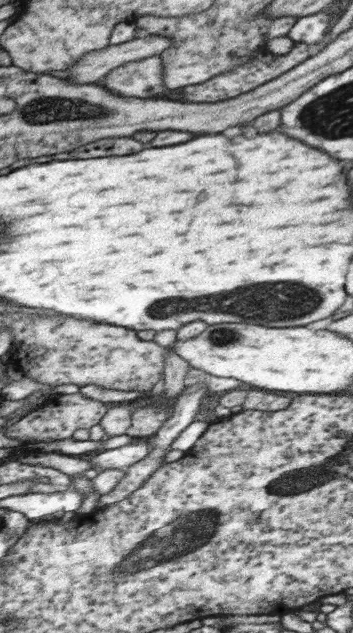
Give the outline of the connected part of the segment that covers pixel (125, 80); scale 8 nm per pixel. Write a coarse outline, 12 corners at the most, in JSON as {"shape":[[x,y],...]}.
{"shape":[[161,56],[115,68],[97,83],[117,96],[165,94]]}

